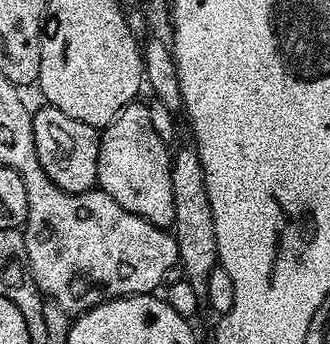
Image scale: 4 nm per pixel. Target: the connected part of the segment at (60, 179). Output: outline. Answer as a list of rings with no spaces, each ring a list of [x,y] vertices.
[[[45,104],[42,107],[42,110],[34,109],[32,116],[35,152],[39,152],[39,164],[43,164],[43,172],[51,176],[56,186],[72,194],[82,194],[94,189],[97,186],[101,143],[98,127],[83,124],[83,120],[75,120],[75,116],[67,116],[67,112],[59,112],[59,108],[54,106]]]

